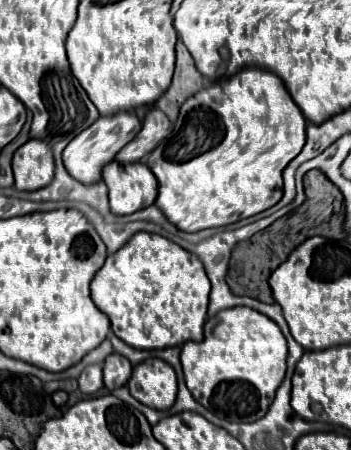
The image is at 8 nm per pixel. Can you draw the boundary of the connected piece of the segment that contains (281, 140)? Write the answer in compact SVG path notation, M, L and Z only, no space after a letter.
M245 68L231 78L215 82L181 106L173 132L147 158L147 166L159 180L155 204L159 204L169 222L183 232L229 226L275 206L283 192L281 172L305 144L305 126L307 120L303 112L291 100L279 76L269 70Z

